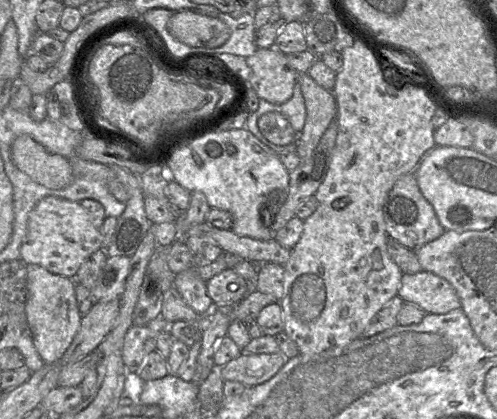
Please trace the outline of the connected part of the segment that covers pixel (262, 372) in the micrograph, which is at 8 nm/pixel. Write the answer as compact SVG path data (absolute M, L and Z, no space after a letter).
M242 351L235 359L220 368L224 381L236 381L247 387L262 384L271 379L288 359L281 353L252 354Z

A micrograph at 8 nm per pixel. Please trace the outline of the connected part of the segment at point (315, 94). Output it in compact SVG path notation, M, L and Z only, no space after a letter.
M298 73L297 82L306 106L306 120L296 139L296 153L307 161L333 119L337 119L334 94L318 85L308 73Z

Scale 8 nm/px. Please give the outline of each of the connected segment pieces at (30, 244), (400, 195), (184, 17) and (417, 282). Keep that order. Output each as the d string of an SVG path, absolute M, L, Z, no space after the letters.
M46 196L29 213L28 230L20 248L21 259L50 273L75 279L82 263L103 248L102 235L79 202Z
M415 172L404 174L395 181L384 204L383 215L388 237L409 249L418 249L437 239L445 231L432 205L419 190Z
M174 12L167 29L175 39L190 47L218 48L231 36L230 28L219 18L198 12Z
M423 270L402 275L398 296L404 303L419 307L425 314L446 314L461 307L459 297L448 281Z

